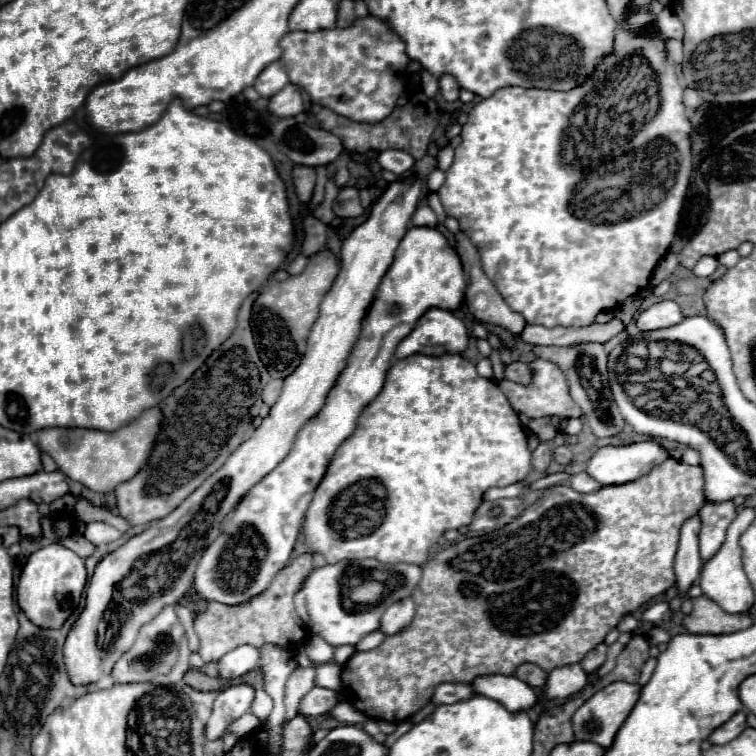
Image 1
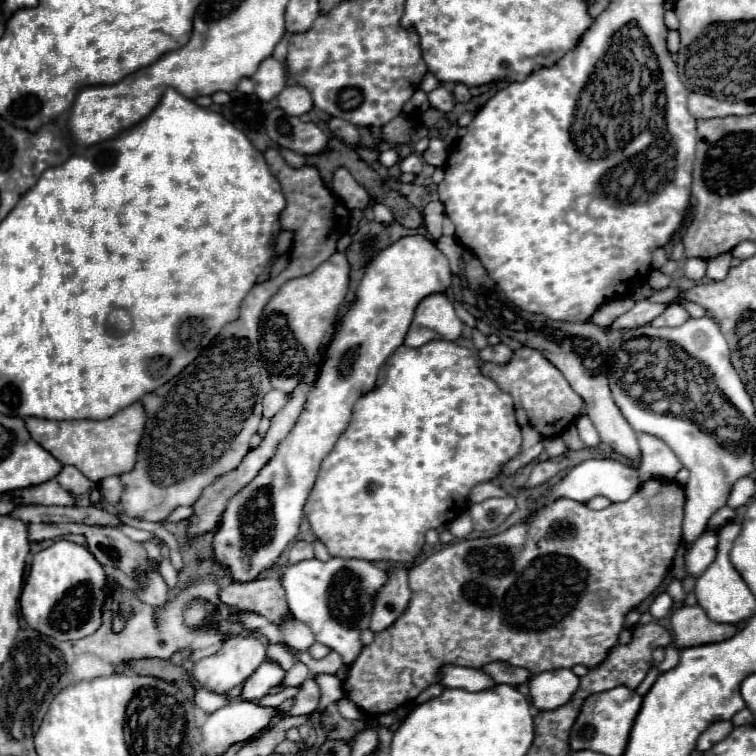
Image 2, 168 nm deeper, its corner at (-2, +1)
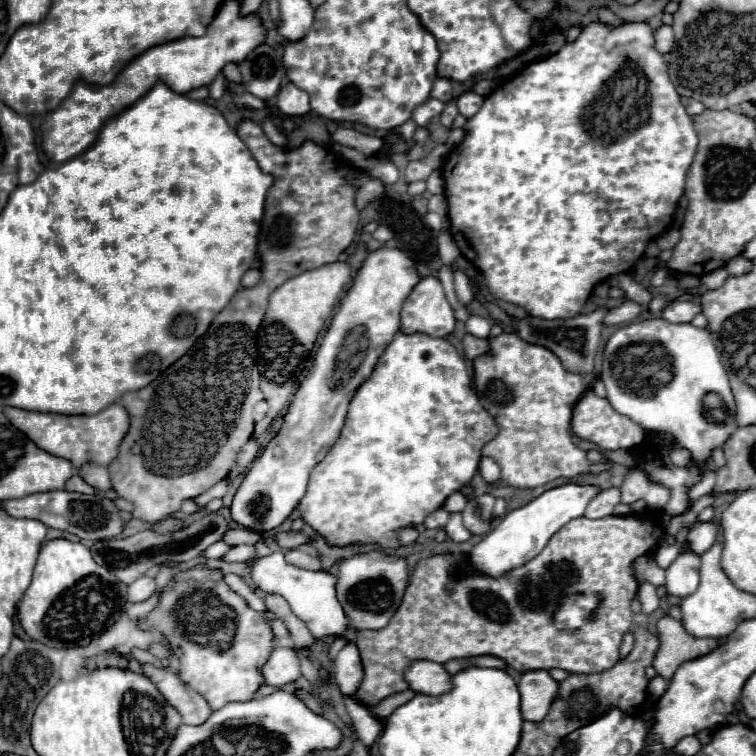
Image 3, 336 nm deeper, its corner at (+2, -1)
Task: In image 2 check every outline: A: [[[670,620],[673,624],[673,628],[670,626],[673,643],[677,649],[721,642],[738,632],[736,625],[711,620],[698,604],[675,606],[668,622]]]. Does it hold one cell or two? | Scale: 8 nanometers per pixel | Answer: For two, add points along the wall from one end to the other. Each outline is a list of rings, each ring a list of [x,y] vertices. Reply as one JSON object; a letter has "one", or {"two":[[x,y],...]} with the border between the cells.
{"A":"one"}

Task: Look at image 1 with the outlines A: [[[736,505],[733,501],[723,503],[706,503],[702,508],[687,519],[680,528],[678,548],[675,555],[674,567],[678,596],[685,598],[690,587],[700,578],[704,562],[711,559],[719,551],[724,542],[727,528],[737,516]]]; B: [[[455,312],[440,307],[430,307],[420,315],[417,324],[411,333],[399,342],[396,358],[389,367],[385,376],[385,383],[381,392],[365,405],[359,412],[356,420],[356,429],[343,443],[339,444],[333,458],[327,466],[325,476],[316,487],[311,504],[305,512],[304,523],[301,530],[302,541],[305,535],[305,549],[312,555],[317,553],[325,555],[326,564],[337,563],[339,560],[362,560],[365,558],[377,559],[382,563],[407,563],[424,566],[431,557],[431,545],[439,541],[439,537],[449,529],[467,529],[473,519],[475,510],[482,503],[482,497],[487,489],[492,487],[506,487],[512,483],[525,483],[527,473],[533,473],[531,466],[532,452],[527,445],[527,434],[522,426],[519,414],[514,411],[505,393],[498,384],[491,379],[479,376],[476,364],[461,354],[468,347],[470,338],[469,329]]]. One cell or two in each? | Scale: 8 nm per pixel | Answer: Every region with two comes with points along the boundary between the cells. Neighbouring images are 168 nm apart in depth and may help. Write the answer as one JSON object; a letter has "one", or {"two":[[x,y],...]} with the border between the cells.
{"A":{"two":[[698,513],[700,519],[700,529],[697,538],[698,554],[704,561]]},"B":{"two":[[460,354],[447,352],[429,355],[415,352],[395,359]]}}

